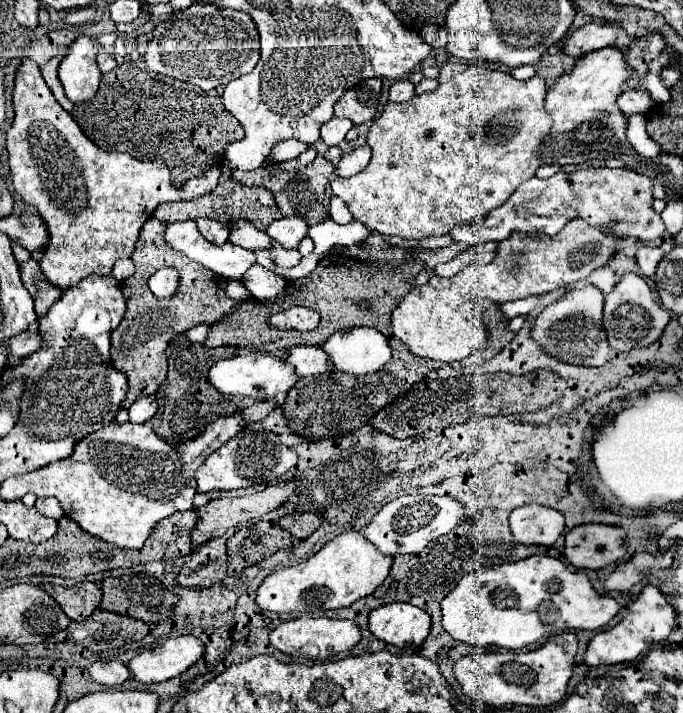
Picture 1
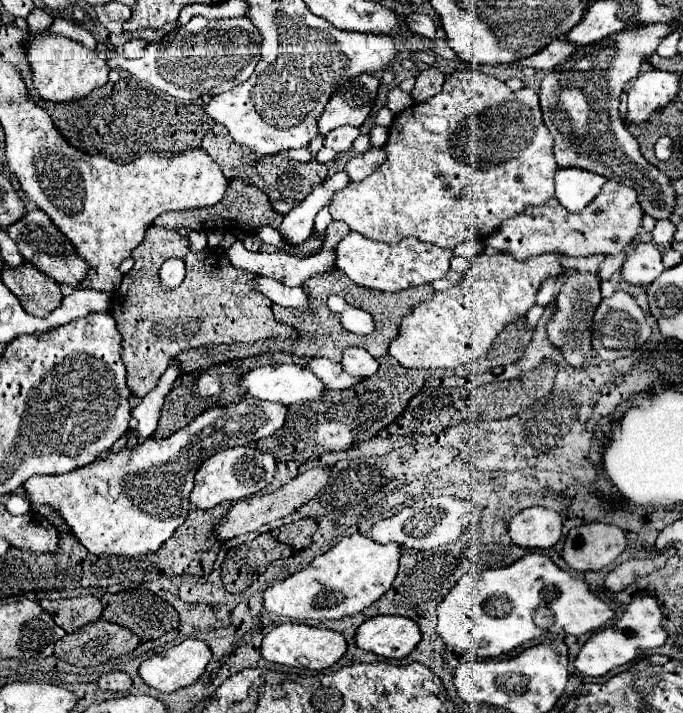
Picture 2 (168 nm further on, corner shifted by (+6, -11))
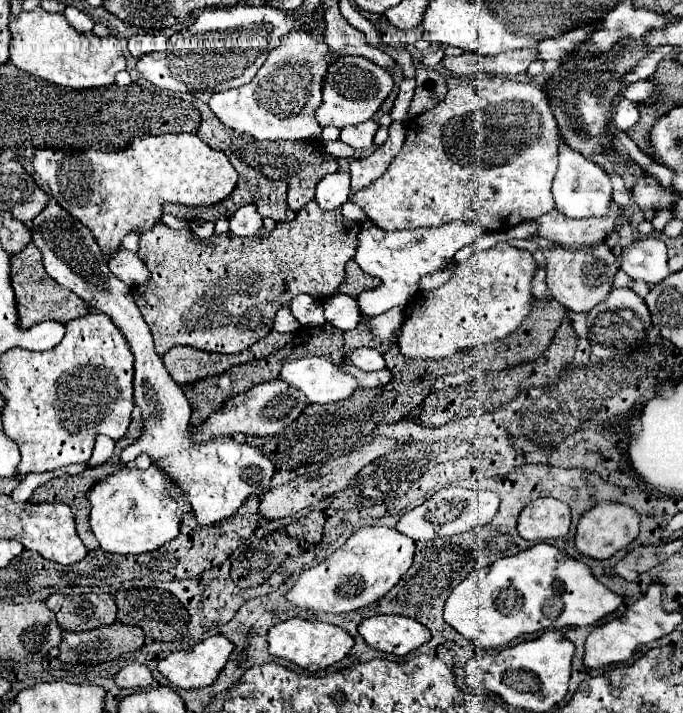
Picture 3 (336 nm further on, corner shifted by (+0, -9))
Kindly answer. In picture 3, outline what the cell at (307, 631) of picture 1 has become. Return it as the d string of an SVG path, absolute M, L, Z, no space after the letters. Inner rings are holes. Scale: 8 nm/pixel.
M290 618L290 620L270 628L268 644L270 644L270 654L276 658L290 660L304 670L310 670L310 668L322 670L322 668L328 668L334 662L342 660L344 656L348 656L348 652L354 646L354 640L346 630L342 630L338 626L324 624L324 622L312 622L312 620L304 620L304 618Z

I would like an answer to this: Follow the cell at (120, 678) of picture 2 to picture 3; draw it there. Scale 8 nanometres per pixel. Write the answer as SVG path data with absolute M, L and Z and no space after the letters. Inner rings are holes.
M128 664L114 676L114 682L120 688L130 688L130 690L148 688L152 682L152 674L144 664Z

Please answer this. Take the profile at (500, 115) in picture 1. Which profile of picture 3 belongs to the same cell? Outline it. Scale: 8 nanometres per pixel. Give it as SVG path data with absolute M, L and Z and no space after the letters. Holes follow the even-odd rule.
M448 78L448 94L434 108L406 122L406 142L376 182L350 196L382 230L444 226L454 220L472 222L488 232L510 230L554 208L552 178L558 168L560 134L546 94L536 84L508 78Z

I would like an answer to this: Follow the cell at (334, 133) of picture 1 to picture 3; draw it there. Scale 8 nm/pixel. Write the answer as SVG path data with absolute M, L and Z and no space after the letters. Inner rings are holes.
M374 120L356 124L356 126L346 126L340 132L340 140L356 150L368 150L372 146L372 138L374 138L376 130L378 130L378 124Z

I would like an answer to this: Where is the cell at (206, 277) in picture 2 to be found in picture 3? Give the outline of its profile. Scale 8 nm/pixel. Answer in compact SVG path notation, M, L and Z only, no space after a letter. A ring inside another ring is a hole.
M314 200L308 202L294 220L278 222L272 232L262 228L260 234L252 238L238 238L230 232L200 238L190 230L172 230L158 222L152 230L140 236L138 250L140 260L150 270L150 278L148 282L132 288L134 302L150 326L156 354L164 356L174 346L192 346L222 354L238 354L250 348L272 330L274 314L278 306L292 298L290 292L306 292L314 298L328 298L328 294L338 288L344 278L344 266L354 256L358 230L358 222L346 220L340 210L320 212Z

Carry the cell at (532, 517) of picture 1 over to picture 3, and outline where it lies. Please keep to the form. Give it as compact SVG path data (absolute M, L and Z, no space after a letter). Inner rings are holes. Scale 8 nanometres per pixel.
M538 498L524 506L518 518L518 534L528 542L564 538L570 528L570 508L556 498Z

